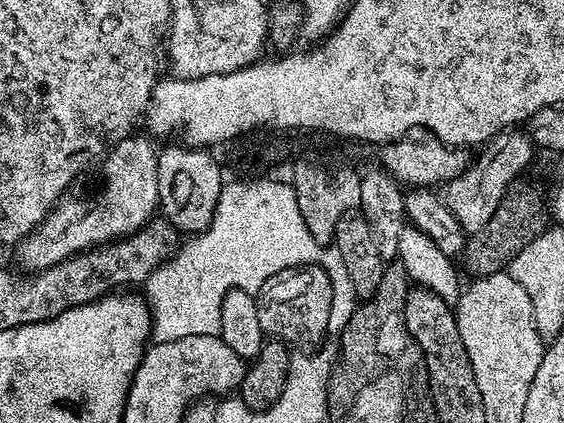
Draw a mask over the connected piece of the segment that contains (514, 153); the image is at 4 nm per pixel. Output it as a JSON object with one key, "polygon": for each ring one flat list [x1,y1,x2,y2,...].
{"polygon":[[509,128,495,134,479,151,480,159,473,161,454,180,443,183,442,197,446,208,458,220,465,235,472,235,490,223,498,204,509,187,520,178,519,174,532,162,534,143,520,128]]}

